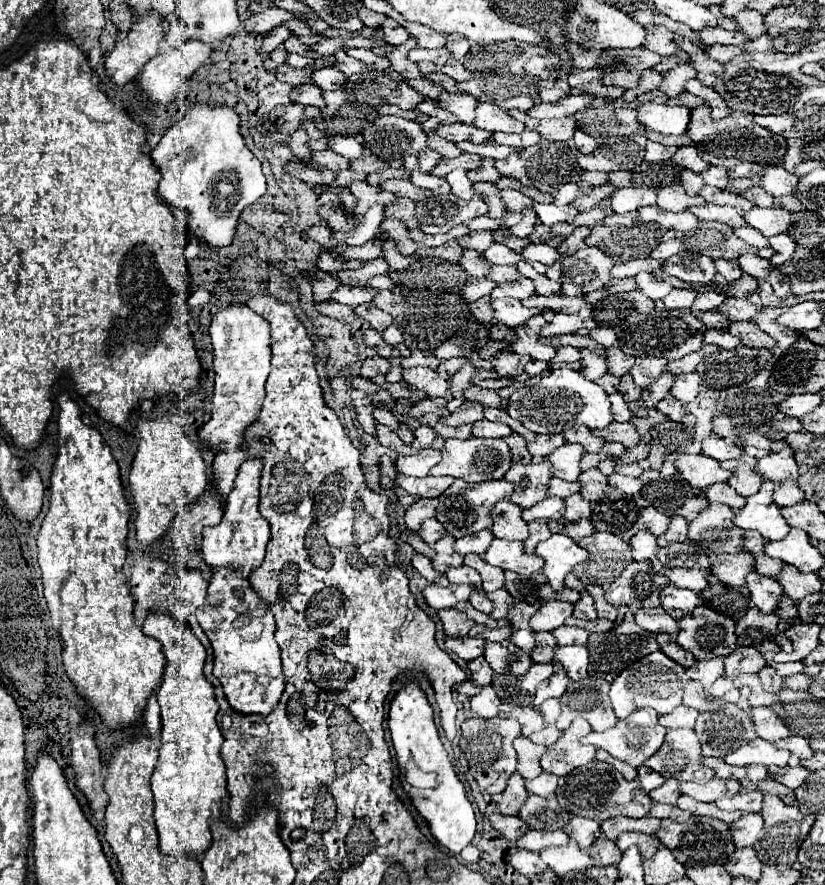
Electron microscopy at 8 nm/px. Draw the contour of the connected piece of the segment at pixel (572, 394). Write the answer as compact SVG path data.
M558 367L548 371L536 385L526 385L512 393L508 415L520 421L534 433L562 433L566 425L586 425L590 429L604 429L614 423L608 393L594 381L582 377L580 371Z

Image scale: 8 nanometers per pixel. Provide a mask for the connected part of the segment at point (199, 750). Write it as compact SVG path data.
M150 611L142 631L162 643L166 667L158 689L162 711L162 745L156 769L152 773L154 819L160 835L160 851L168 855L200 855L212 841L210 817L220 809L226 795L226 773L220 757L222 733L216 723L218 703L214 689L204 677L206 649L170 613Z

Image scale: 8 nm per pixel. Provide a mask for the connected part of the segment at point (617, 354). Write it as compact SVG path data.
M610 347L606 359L608 359L608 371L616 377L622 377L628 373L636 361L636 357L626 355L620 347Z

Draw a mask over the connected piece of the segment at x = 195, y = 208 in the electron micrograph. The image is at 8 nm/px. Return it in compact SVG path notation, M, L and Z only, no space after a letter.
M190 103L186 107L186 115L182 121L172 125L160 143L150 153L152 161L162 171L162 179L158 185L158 193L170 201L172 205L184 207L190 215L190 235L204 239L212 247L224 247L234 237L234 227L238 223L238 217L246 205L252 205L256 199L260 199L266 193L266 179L262 173L262 163L256 159L256 155L246 147L246 141L240 131L240 115L234 107L222 103Z

